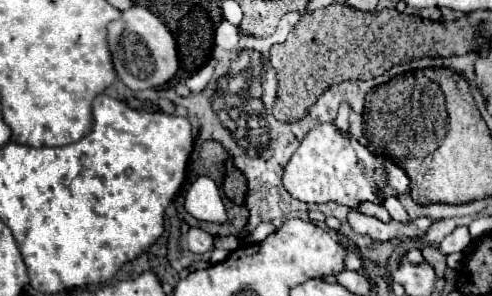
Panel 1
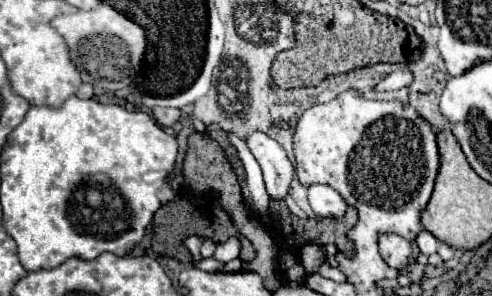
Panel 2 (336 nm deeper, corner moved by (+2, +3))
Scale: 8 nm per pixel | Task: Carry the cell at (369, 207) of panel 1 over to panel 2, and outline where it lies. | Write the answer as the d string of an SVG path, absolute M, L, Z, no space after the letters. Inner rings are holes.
M381 235L379 253L389 267L405 269L411 255L411 243L407 239L401 239L399 235Z

